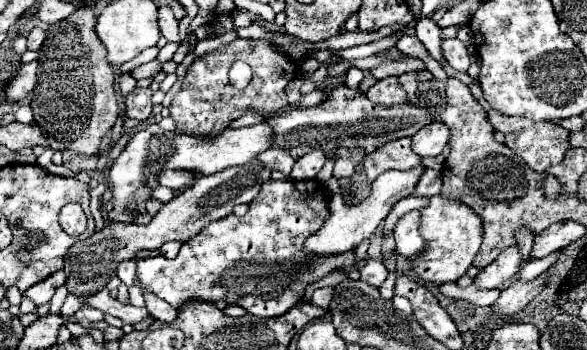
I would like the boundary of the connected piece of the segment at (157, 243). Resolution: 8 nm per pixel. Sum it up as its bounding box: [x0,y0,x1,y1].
[64,158,266,296]

